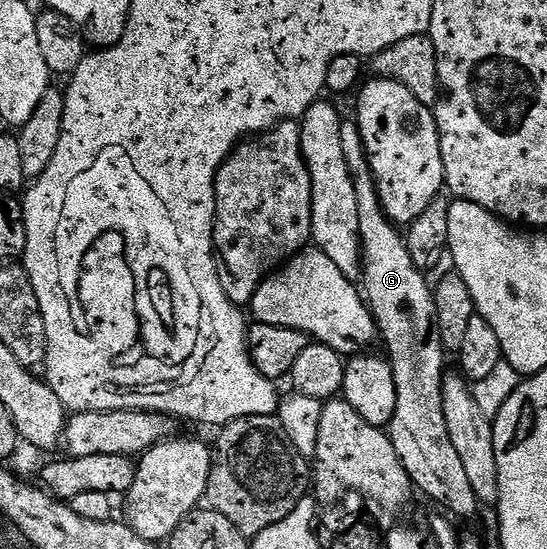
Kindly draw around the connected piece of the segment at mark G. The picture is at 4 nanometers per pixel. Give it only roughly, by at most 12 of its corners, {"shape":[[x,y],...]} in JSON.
{"shape":[[356,120],[363,296],[393,367],[395,455],[446,514],[479,502],[447,433],[426,274],[389,220]]}

